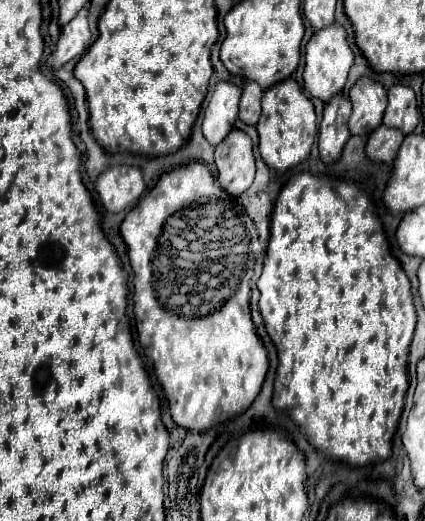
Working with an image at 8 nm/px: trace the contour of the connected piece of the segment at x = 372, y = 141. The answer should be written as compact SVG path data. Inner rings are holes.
M380 125L378 129L374 129L368 137L366 143L366 155L372 161L380 161L380 163L390 163L396 157L396 151L400 147L404 139L404 133L400 129L394 127L386 127Z

